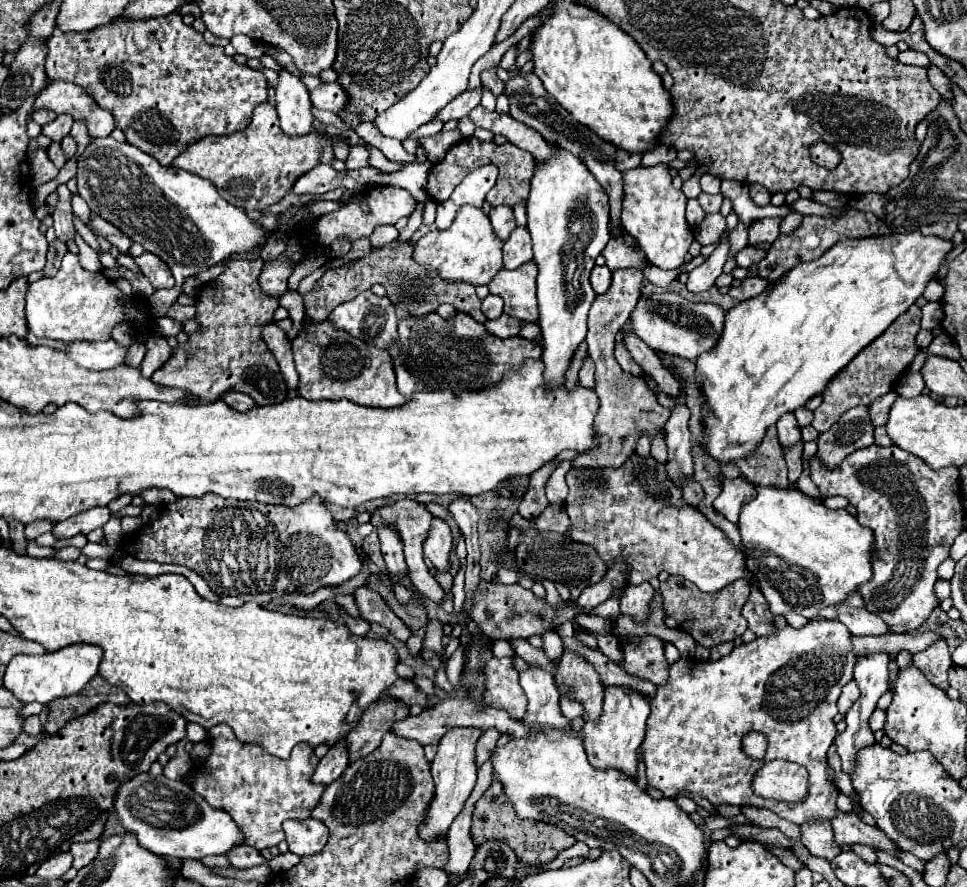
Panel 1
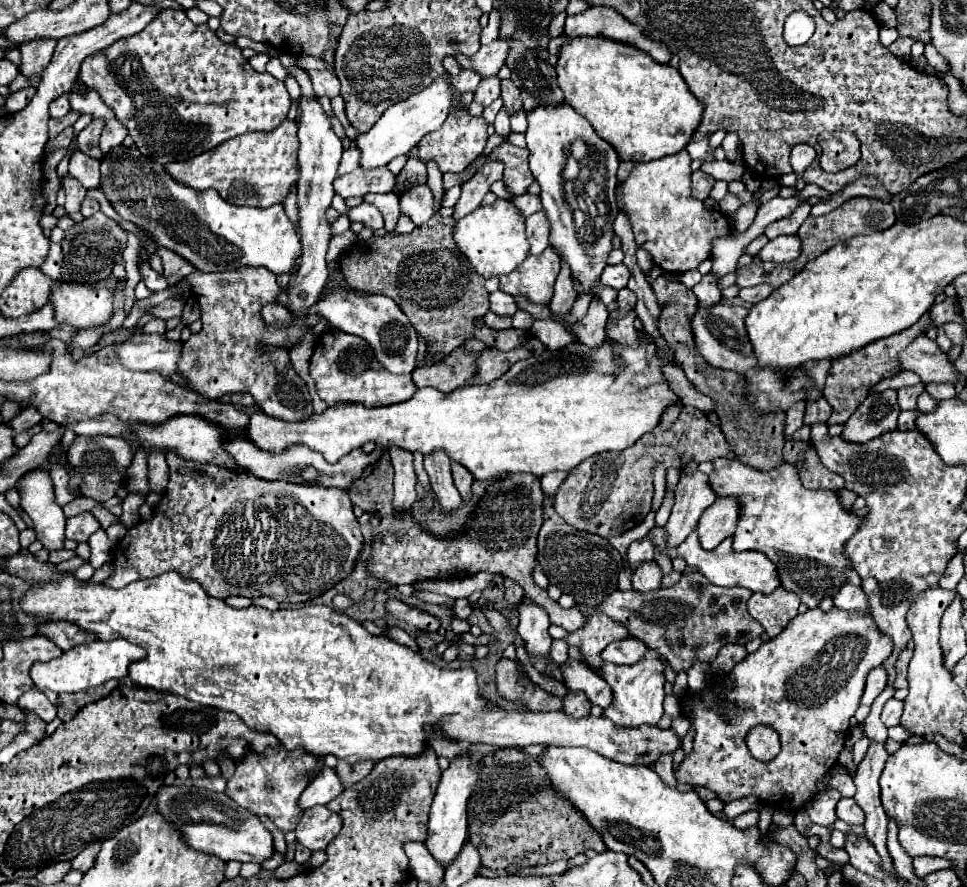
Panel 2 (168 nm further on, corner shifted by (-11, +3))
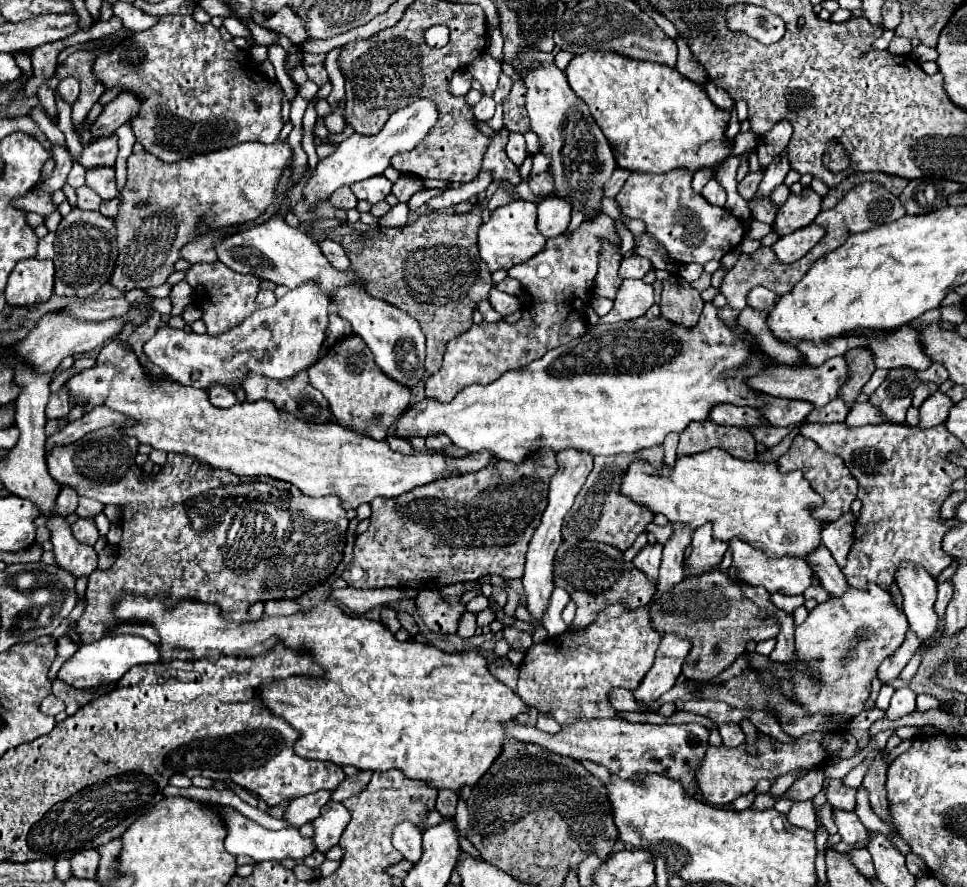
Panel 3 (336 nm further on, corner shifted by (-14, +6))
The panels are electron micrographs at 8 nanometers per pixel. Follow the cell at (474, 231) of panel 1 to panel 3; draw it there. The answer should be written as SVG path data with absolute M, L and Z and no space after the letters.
M517 200L493 210L489 222L479 228L479 252L491 272L501 268L509 270L515 264L527 262L539 254L539 250L543 250L545 242L547 238L543 238L543 234L537 230L537 206L527 200Z

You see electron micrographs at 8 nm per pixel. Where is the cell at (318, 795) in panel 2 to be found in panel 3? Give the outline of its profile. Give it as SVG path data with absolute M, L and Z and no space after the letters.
M319 790L315 794L309 794L309 796L303 796L303 798L295 798L287 804L285 808L285 816L283 820L293 826L293 828L301 828L303 824L309 824L313 822L319 812L321 812L321 806L327 804L331 792L327 790Z

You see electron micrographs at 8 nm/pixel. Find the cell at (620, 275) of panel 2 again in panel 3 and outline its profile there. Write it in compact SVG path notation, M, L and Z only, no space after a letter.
M631 256L631 258L623 258L621 268L619 268L619 276L621 278L643 278L649 270L653 270L653 264L649 258Z

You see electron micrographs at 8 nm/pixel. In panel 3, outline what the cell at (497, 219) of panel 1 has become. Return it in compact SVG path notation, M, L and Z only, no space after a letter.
M545 170L545 172L537 174L537 176L531 176L527 182L529 182L531 192L537 194L537 196L545 196L545 194L549 194L553 190L553 186L551 186L551 170Z

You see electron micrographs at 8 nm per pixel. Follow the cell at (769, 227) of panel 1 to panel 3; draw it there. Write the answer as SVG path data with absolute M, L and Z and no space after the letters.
M811 186L803 188L801 194L789 194L787 202L779 208L773 230L779 234L791 234L799 228L805 228L821 212L821 196L813 192Z

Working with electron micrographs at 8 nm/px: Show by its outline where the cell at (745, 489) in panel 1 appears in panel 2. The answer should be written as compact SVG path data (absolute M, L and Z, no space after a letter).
M718 497L698 521L698 537L704 549L714 549L722 539L736 531L740 519L738 497Z

